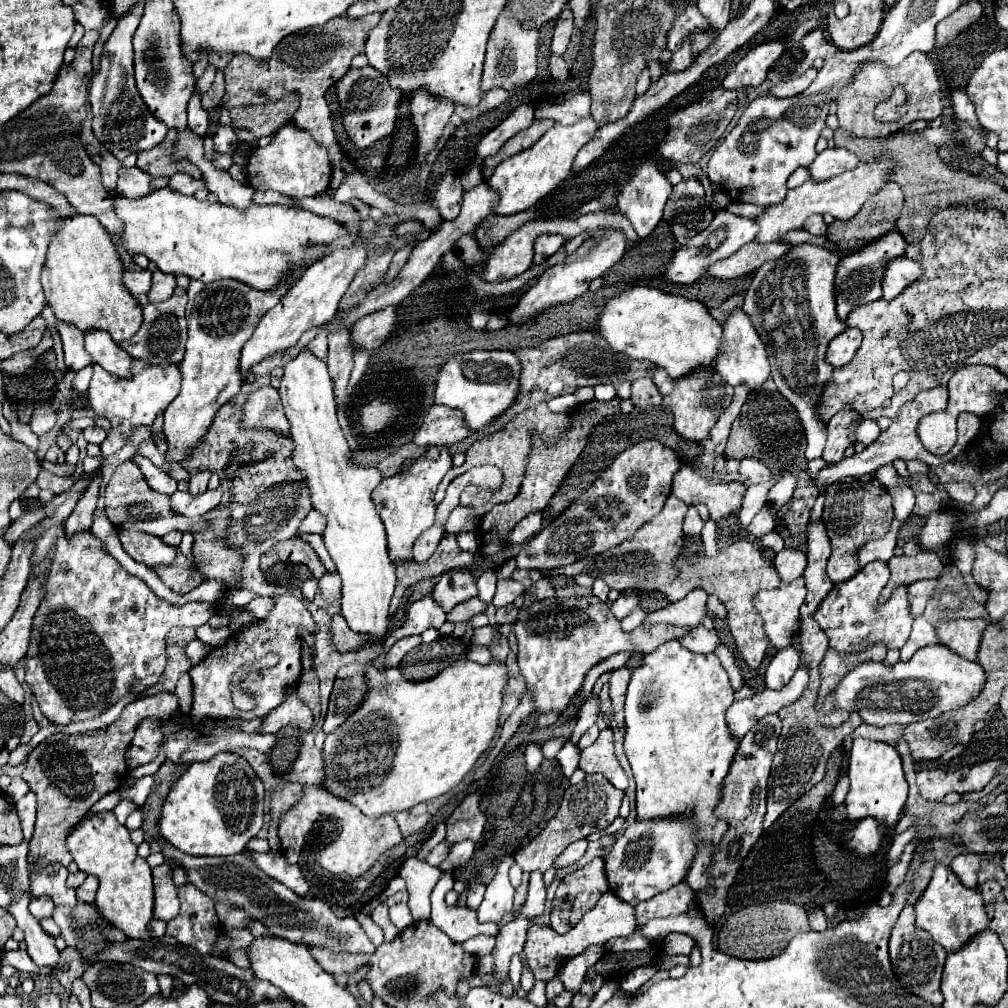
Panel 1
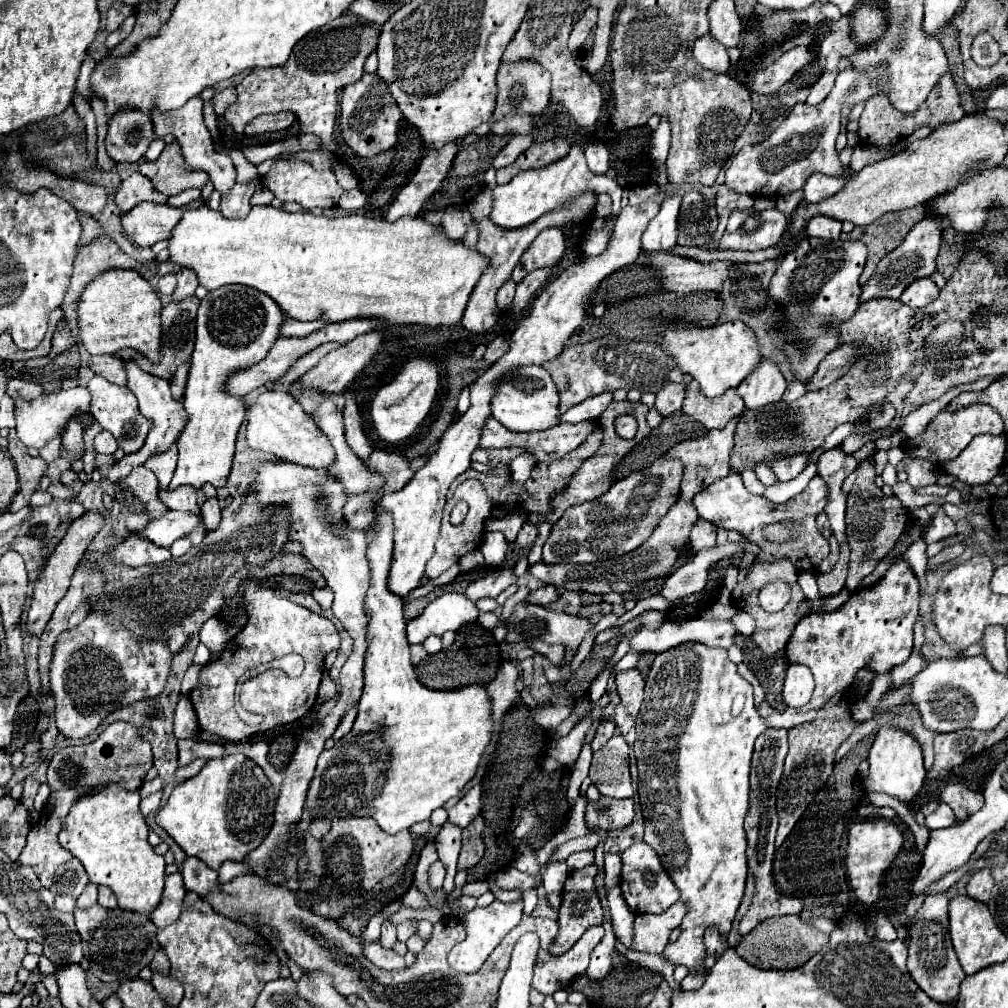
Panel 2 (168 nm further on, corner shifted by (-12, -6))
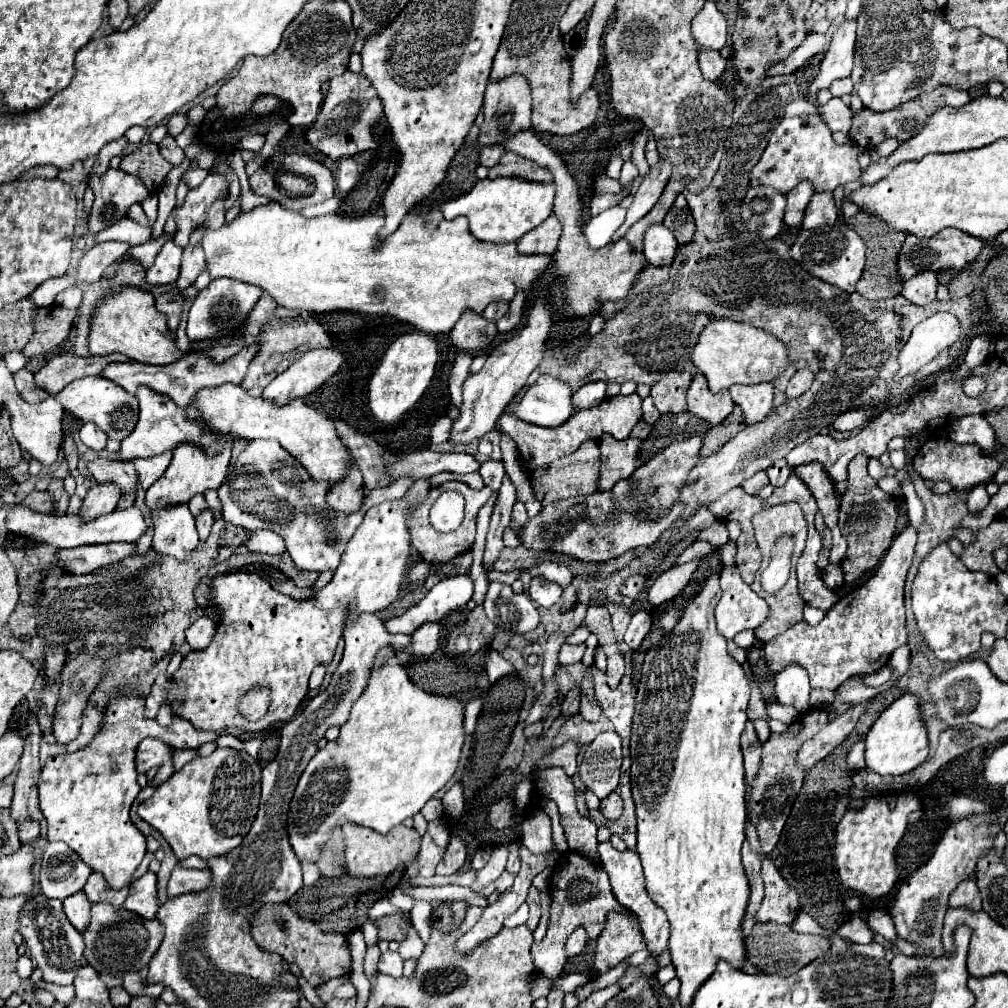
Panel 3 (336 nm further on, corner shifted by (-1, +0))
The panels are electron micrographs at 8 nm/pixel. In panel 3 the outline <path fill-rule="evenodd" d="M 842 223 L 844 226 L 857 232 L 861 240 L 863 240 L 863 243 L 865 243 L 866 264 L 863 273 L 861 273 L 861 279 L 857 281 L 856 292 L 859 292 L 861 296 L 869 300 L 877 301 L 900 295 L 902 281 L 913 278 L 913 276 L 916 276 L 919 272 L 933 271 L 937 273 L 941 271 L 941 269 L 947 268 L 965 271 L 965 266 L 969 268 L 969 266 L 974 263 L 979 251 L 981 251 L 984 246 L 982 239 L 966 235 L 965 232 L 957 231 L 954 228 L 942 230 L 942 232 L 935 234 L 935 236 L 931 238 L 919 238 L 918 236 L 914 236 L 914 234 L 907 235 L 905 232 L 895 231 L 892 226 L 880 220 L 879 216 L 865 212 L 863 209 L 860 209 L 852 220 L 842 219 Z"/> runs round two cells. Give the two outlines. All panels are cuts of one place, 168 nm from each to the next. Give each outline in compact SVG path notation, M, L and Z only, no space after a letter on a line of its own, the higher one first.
M863 209L852 220L842 219L842 223L857 232L866 246L866 264L861 279L857 281L856 292L865 299L876 301L900 295L902 278L898 276L896 260L907 234L895 231L892 226L880 220L879 216Z
M948 228L935 234L931 238L919 238L914 234L908 234L901 245L900 252L896 260L898 276L902 281L913 278L919 272L933 271L938 272L941 269L954 269L965 271L965 266L971 266L977 258L979 251L982 250L984 241L974 236L966 235L965 232L957 231L954 228Z

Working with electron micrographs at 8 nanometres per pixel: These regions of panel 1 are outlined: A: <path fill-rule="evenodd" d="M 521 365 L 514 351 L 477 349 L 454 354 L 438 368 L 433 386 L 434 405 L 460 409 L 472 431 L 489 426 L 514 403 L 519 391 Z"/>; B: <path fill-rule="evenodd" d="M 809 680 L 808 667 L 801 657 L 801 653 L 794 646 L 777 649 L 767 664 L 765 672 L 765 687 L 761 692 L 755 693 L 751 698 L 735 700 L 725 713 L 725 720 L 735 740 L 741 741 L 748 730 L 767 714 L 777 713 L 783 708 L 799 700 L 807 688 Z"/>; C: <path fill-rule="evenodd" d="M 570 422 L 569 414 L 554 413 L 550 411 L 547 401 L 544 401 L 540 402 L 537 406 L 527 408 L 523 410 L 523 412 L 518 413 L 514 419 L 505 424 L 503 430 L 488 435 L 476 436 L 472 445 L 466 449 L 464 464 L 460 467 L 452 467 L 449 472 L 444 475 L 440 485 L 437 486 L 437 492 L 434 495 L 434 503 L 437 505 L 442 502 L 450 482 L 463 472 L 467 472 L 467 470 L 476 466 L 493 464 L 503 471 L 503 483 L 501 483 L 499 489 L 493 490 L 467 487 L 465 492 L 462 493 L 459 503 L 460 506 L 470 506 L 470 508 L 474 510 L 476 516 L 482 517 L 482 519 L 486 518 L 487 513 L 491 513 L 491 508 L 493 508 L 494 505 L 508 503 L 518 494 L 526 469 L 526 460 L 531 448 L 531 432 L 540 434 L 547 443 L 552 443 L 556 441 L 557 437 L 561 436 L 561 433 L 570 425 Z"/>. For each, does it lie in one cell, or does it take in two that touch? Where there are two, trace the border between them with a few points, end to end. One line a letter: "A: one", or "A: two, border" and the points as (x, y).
A: one
B: two, border (801, 658), (794, 673), (784, 685), (776, 689), (766, 688)
C: one

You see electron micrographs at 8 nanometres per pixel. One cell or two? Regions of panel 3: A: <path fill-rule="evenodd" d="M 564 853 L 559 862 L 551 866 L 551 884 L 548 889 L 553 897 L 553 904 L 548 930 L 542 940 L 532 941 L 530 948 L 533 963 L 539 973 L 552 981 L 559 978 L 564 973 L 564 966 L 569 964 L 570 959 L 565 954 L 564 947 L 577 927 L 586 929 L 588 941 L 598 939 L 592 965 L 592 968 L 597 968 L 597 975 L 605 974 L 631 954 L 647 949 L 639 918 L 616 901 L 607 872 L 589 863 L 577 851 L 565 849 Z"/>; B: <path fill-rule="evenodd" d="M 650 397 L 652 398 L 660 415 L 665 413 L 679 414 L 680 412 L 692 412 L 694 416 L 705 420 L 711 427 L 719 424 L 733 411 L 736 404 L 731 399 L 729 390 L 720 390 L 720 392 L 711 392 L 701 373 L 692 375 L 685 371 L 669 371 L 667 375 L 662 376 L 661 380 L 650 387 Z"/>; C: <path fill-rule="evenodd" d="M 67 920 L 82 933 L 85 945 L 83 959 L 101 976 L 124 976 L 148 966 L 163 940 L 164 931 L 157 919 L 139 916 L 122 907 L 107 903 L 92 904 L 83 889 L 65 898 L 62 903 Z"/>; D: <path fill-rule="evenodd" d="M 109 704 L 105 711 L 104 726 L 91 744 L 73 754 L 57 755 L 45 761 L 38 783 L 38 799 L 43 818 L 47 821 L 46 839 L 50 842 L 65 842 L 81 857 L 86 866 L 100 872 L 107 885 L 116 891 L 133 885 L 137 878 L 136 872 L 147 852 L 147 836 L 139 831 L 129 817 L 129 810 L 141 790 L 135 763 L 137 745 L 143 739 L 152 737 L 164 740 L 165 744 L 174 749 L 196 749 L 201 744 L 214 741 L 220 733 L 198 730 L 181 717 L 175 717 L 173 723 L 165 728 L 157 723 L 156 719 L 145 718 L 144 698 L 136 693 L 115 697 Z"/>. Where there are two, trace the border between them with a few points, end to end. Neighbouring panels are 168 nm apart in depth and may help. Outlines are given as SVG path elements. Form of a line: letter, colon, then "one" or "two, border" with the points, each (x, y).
A: two, border (629, 913), (611, 912), (607, 916), (604, 928), (598, 934), (598, 938)
B: two, border (693, 376), (684, 391), (688, 410)
C: two, border (92, 905), (89, 908), (89, 921), (82, 930), (82, 933)
D: one

